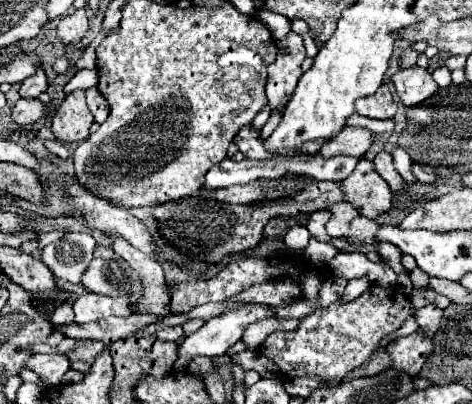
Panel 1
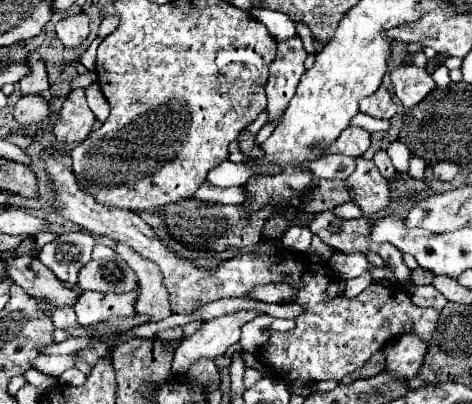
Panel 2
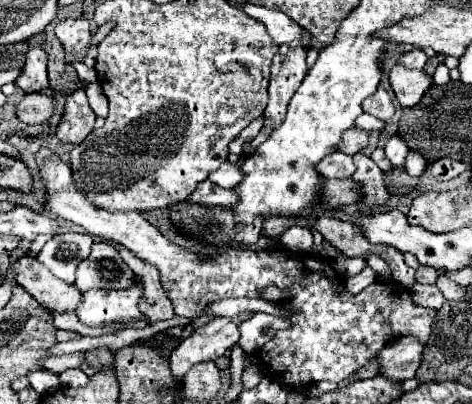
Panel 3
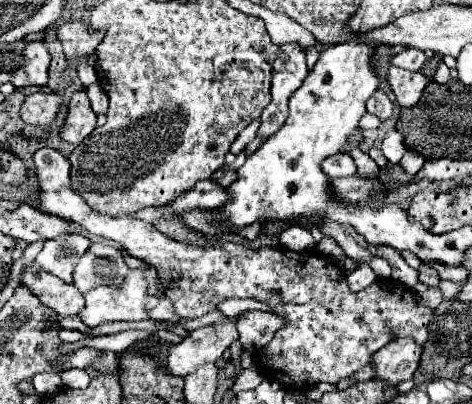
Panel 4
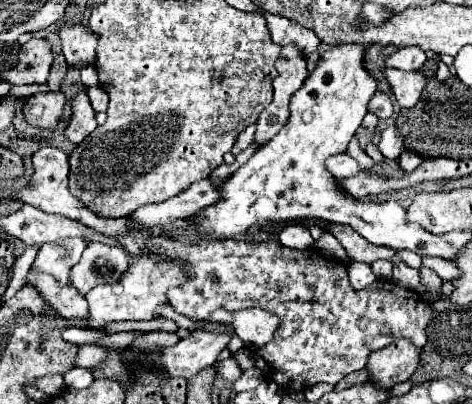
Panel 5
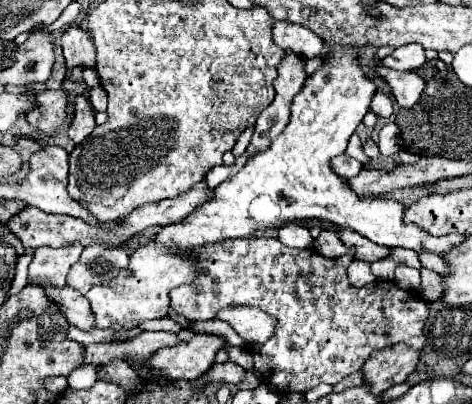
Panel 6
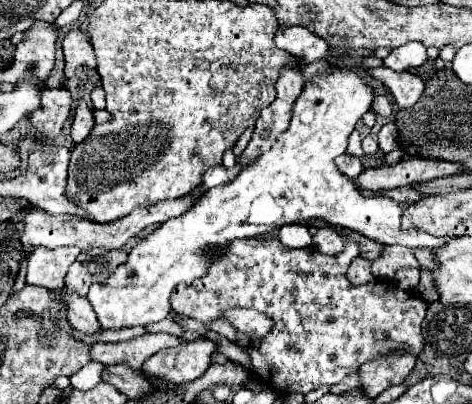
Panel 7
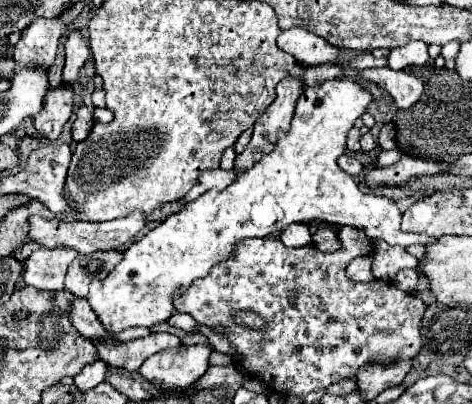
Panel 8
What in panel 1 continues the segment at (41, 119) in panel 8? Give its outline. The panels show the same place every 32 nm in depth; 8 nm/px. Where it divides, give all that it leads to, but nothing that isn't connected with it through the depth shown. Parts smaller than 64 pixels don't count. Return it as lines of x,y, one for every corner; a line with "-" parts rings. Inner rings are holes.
20,98
12,106
12,120
16,124
34,124
46,116
46,106
40,98

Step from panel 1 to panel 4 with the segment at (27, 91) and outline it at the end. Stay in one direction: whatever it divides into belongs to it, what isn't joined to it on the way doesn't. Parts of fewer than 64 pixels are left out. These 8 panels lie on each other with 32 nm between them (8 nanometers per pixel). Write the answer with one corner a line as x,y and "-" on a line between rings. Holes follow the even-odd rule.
32,40
26,44
24,64
10,72
10,82
14,86
46,86
48,82
48,66
50,66
50,52
44,40

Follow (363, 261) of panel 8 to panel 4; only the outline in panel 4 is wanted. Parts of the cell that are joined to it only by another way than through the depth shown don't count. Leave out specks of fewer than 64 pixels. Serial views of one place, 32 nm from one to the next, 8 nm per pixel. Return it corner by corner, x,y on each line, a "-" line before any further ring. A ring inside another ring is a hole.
358,264
352,272
348,272
348,284
354,292
364,290
366,286
370,286
376,280
376,274
372,272
372,268
368,264

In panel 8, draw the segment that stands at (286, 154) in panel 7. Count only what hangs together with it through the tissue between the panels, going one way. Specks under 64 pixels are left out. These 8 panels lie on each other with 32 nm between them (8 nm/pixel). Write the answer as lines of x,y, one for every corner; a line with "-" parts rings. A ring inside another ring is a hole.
340,76
340,78
334,78
334,80
326,80
322,86
316,86
316,88
308,88
308,86
306,86
304,92
302,92
302,96
298,98
298,104
296,104
296,112
294,112
294,120
292,120
290,132
276,144
276,148
274,148
268,156
264,156
262,162
258,162
258,164
256,164
254,168
250,168
248,172
240,174
240,176
238,176
228,188
224,188
222,192
208,190
208,192
202,194
198,200
194,200
194,202
186,202
186,204
182,206
180,212
176,212
176,214
168,216
166,220
162,220
162,222
160,222
156,228
152,228
144,238
140,238
140,240
134,242
126,252
122,252
122,254
124,254
122,262
120,262
120,264
118,264
118,266
116,266
104,280
90,284
90,292
88,292
86,298
88,298
90,306
92,306
92,310
96,312
98,320
104,324
104,328
110,328
112,332
122,332
122,330
132,328
132,326
148,326
148,328
150,328
150,326
154,326
154,324
160,324
160,322
168,320
168,318
172,316
172,312
174,312
174,296
176,296
176,294
184,294
196,278
204,278
204,276
208,276
210,270
212,270
212,266
216,266
216,264
220,264
220,262
232,258
234,252
236,252
238,242
244,242
244,240
250,240
250,238
266,238
266,236
270,236
270,234
282,232
284,228
288,228
288,226
292,226
292,224
308,224
308,222
312,222
312,220
322,220
322,222
330,222
330,224
340,224
340,226
356,226
356,228
364,228
364,230
366,230
366,236
368,236
370,240
376,240
376,238
378,238
378,240
384,240
384,242
388,242
388,244
400,244
400,246
410,246
410,244
422,244
422,246
426,246
426,244
430,244
434,238
418,236
418,234
412,234
412,232
408,232
408,234
406,234
406,232
400,232
402,212
396,208
394,200
384,198
384,196
374,196
374,194
366,194
366,192
362,192
360,186
358,186
358,182
356,182
356,178
350,176
348,172
340,170
340,166
338,166
338,158
344,154
344,148
346,148
346,132
354,126
354,120
360,118
360,116
364,114
368,102
370,102
370,94
358,84
358,80
356,80
354,76

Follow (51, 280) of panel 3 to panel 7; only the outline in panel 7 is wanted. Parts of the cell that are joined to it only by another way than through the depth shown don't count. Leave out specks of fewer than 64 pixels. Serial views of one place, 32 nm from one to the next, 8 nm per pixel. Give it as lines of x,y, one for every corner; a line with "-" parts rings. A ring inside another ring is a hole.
62,290
62,294
66,294
66,304
68,304
68,320
70,324
82,332
82,334
98,334
102,332
96,314
92,312
92,306
86,298
76,296
76,292
68,292

